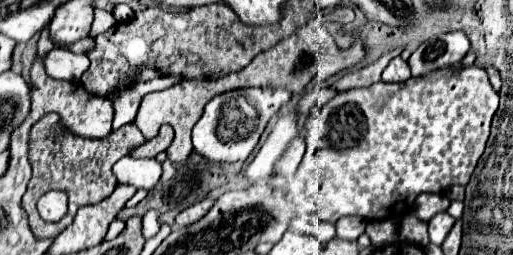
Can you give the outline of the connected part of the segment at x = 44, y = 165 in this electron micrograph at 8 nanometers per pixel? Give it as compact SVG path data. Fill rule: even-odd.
M46 114L44 120L40 120L40 124L36 124L36 128L32 128L32 132L30 132L32 178L28 182L28 190L22 198L22 208L26 210L26 214L30 218L30 228L32 228L34 236L36 238L56 238L64 228L68 228L72 224L78 208L88 206L88 204L98 204L104 198L108 198L114 192L114 188L118 186L118 182L112 174L114 162L128 156L128 152L132 148L138 148L144 142L146 142L146 138L136 128L136 124L126 124L122 128L110 132L106 138L88 140L88 138L68 132L60 124L60 118L56 114ZM48 190L62 190L70 198L68 214L56 224L44 222L36 210L36 200Z

